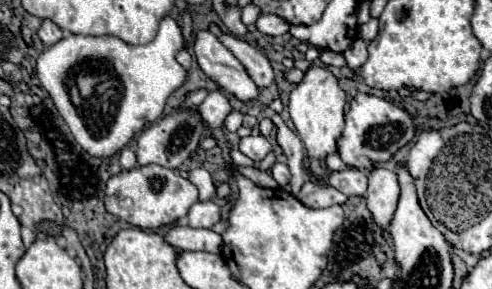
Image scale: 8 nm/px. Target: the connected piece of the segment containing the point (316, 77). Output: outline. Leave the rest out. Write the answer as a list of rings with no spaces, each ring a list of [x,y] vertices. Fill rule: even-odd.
[[[311,66],[305,72],[303,80],[291,92],[291,98],[289,98],[291,120],[293,120],[297,132],[299,132],[301,140],[303,140],[307,156],[311,160],[313,178],[309,178],[309,180],[323,182],[325,176],[329,174],[329,170],[325,170],[323,158],[337,150],[335,140],[341,136],[343,126],[345,126],[345,122],[343,122],[345,104],[347,104],[347,94],[339,86],[339,80],[333,76],[333,72],[329,68],[323,68],[323,66]],[[317,176],[321,176],[321,178],[317,178]]]

